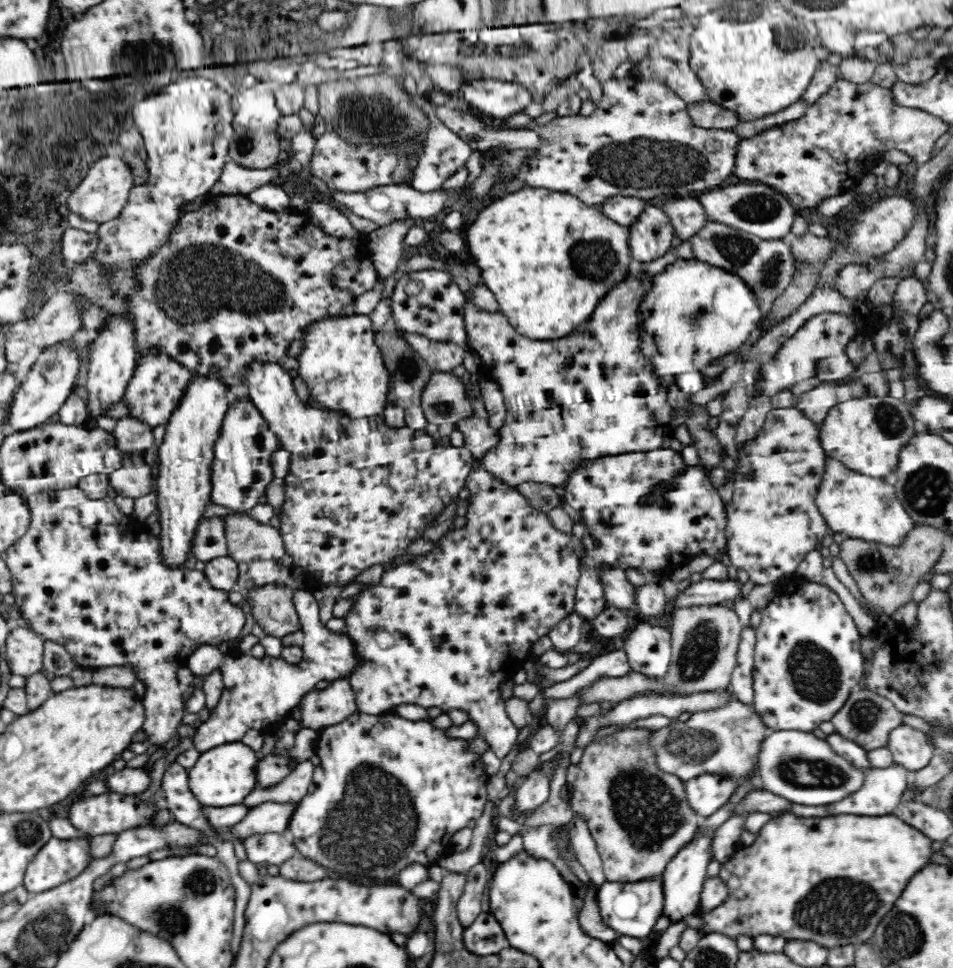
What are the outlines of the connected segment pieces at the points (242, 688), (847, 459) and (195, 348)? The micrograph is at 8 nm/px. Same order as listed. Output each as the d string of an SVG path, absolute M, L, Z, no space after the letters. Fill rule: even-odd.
M309 589L293 591L293 605L295 606L299 628L302 634L302 656L296 663L286 662L281 656L272 657L265 654L261 658L254 657L249 652L230 653L222 655L218 651L218 646L202 646L186 660L186 666L194 677L206 677L215 668L220 668L224 687L216 705L211 709L210 717L196 731L193 744L199 754L207 752L210 748L221 746L222 744L241 741L248 730L265 732L280 727L289 718L293 708L298 704L302 695L316 686L320 680L336 680L345 678L350 669L357 663L353 653L351 640L343 633L334 633L328 630L320 621L318 615L318 603Z
M866 396L834 406L819 424L819 437L827 456L839 460L848 470L872 478L886 478L898 468L902 448L916 436L919 428L918 420L912 415L912 405L904 398Z
M218 195L209 196L204 199L204 202L199 210L186 212L178 222L176 222L175 232L171 237L170 243L167 243L158 255L155 255L152 259L145 261L138 269L137 276L141 280L143 285L140 288L138 294L128 301L122 301L118 297L112 297L108 295L108 290L105 288L106 284L110 284L110 280L102 275L98 274L96 267L96 261L86 260L84 264L74 273L74 276L70 278L69 284L64 287L58 287L59 291L48 295L43 298L41 307L36 312L35 316L25 319L24 321L10 326L8 330L3 330L8 337L6 342L6 359L8 362L17 362L24 358L24 355L30 348L36 346L41 351L48 346L54 346L54 344L60 344L64 340L71 340L72 336L76 334L77 330L81 329L80 311L76 311L74 307L74 300L76 296L84 296L91 304L95 304L98 308L108 314L131 314L131 319L134 320L136 325L136 341L138 341L138 356L142 353L153 353L154 351L161 351L164 349L168 355L178 360L178 363L184 365L192 372L200 372L201 374L218 374L223 376L223 380L227 383L227 386L231 388L235 384L244 384L244 378L246 378L245 366L252 359L262 359L262 361L279 361L282 359L283 354L288 350L292 342L299 340L303 334L303 328L309 322L320 318L320 316L334 316L344 313L354 302L355 294L346 289L346 287L337 286L335 282L335 271L345 263L349 261L362 260L371 261L370 253L367 251L366 235L352 236L352 237L334 237L332 234L326 234L324 229L315 225L307 216L306 213L299 213L293 209L286 208L279 211L270 210L266 207L256 204L250 200L248 195Z

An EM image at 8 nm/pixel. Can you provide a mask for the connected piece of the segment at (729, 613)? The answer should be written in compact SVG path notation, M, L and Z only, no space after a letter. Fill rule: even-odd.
M722 605L696 606L673 610L671 629L671 663L663 678L663 687L669 695L686 696L692 693L725 689L736 666L740 620L734 609Z

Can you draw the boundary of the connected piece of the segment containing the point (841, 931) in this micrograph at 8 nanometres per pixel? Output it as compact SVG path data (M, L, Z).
M782 811L777 816L764 822L762 828L755 835L756 838L750 846L742 846L731 862L720 866L719 877L726 881L731 895L729 896L729 900L726 900L722 906L713 908L710 912L704 914L704 920L706 921L704 933L708 931L724 932L724 934L728 934L734 940L740 933L750 933L754 938L758 934L779 934L788 941L790 939L812 940L819 942L829 949L834 946L864 942L864 940L868 940L874 934L876 926L880 924L880 920L886 916L886 913L894 908L894 902L906 890L908 882L920 870L924 870L926 866L932 864L932 856L936 852L934 850L936 842L930 836L926 836L924 832L916 830L914 826L902 822L896 816L826 816L826 818L812 818Z

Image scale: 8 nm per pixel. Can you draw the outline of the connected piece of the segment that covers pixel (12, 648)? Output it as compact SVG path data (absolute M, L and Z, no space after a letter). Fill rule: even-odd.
M23 625L14 629L6 640L6 660L12 674L18 676L28 677L44 672L43 638Z

